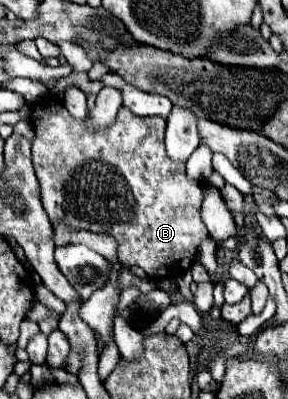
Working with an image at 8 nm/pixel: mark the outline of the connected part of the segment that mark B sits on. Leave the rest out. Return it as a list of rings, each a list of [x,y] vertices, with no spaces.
[[[45,99],[33,107],[33,123],[33,167],[41,185],[43,207],[53,223],[61,221],[73,229],[115,237],[119,245],[119,263],[123,267],[139,265],[153,281],[163,277],[177,279],[191,269],[199,243],[209,237],[199,213],[203,189],[197,181],[187,177],[185,163],[177,163],[167,157],[163,143],[163,117],[137,117],[127,107],[121,107],[117,121],[111,127],[105,127],[103,131],[87,131],[87,127],[83,127],[83,119],[69,115],[59,99]]]

